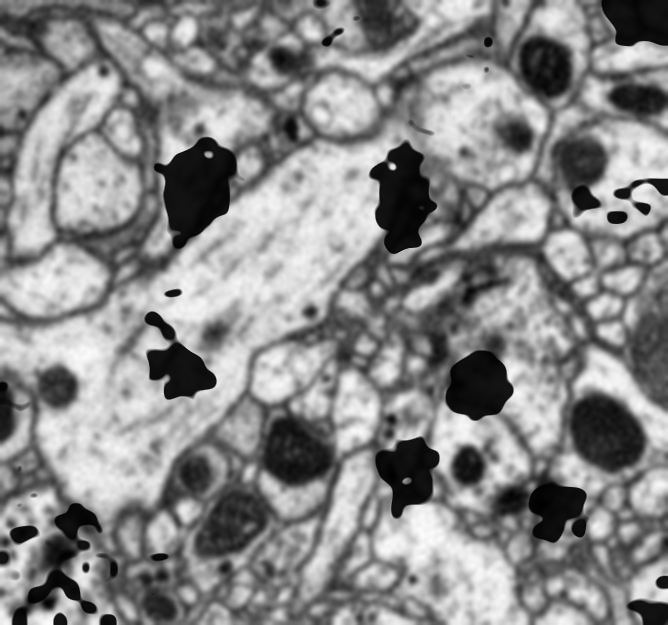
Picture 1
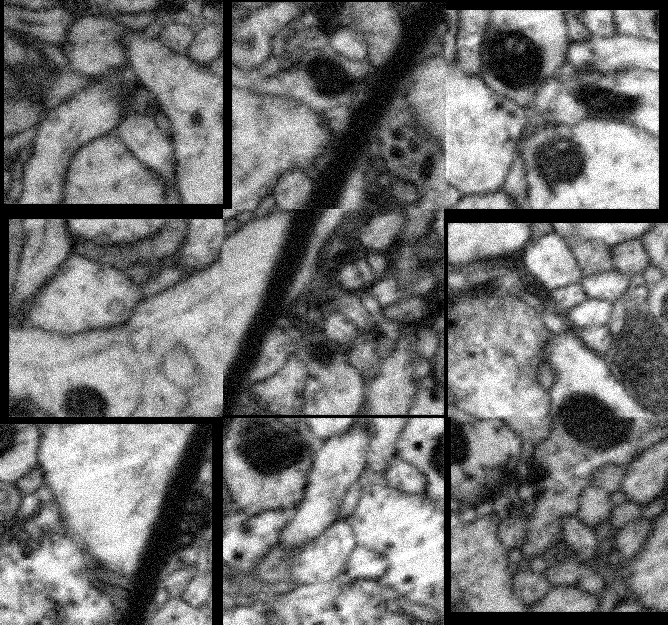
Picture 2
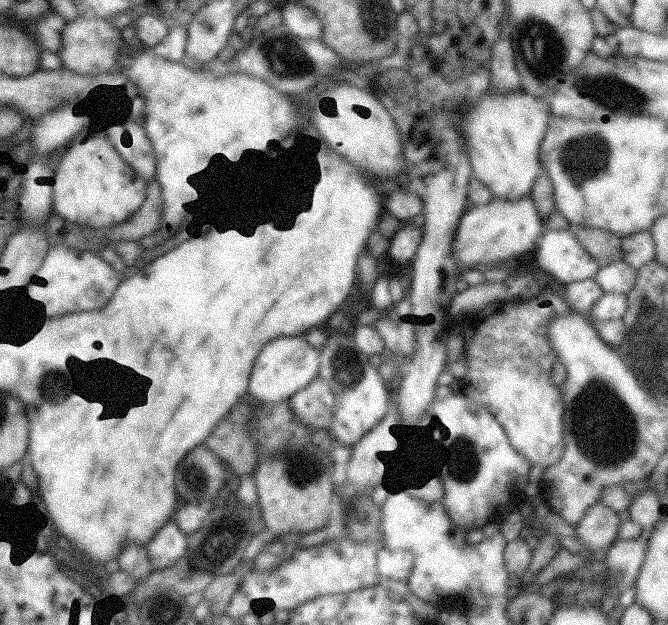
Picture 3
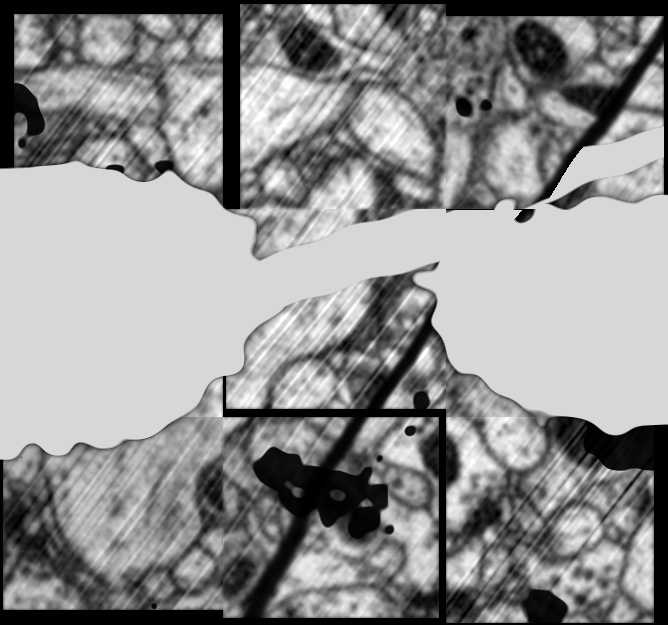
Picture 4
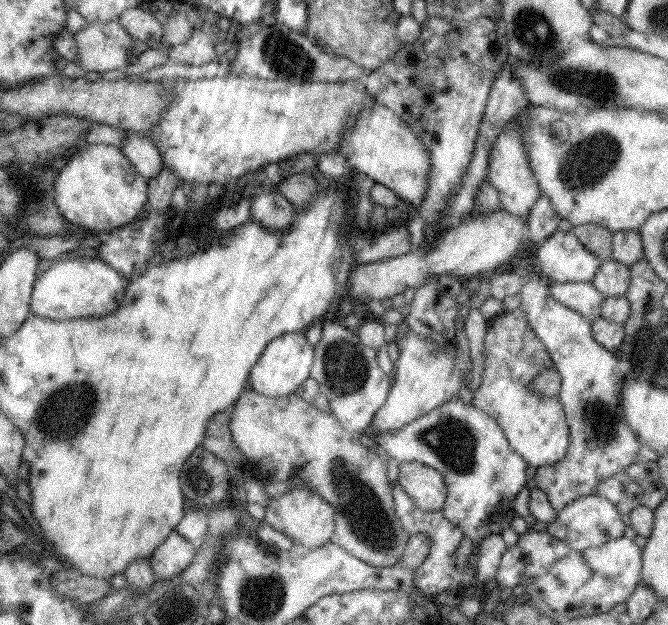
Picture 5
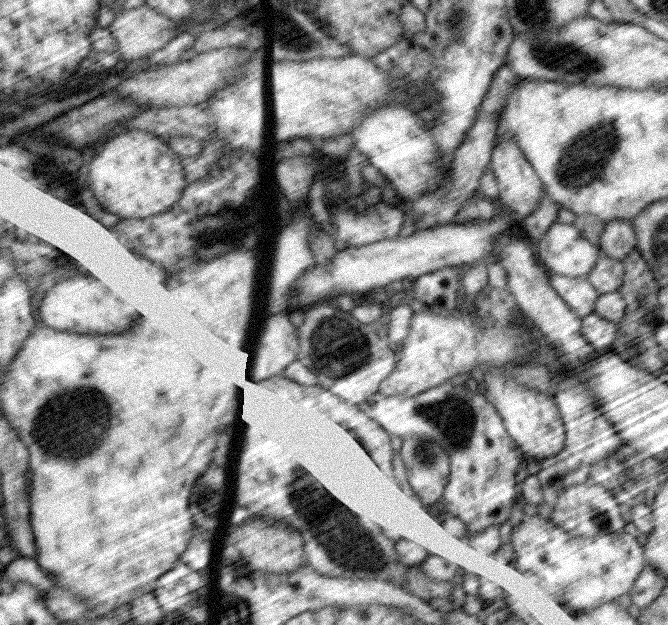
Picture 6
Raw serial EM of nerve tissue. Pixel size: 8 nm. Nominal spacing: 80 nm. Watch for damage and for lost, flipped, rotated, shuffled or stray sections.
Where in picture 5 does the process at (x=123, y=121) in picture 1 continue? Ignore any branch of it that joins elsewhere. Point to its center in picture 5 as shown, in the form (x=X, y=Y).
(x=137, y=147)

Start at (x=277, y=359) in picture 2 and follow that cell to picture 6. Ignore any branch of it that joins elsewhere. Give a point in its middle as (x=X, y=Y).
(x=270, y=346)

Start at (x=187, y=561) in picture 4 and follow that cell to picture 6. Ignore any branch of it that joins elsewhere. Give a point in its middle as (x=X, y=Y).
(x=175, y=590)

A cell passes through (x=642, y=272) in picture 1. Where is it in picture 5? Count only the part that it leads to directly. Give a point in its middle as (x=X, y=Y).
(x=612, y=279)

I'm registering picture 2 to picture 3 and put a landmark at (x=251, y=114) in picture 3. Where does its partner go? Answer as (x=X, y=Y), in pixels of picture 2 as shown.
(x=294, y=132)

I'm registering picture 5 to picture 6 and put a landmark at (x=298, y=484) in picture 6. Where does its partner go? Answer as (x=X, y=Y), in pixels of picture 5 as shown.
(x=331, y=466)

